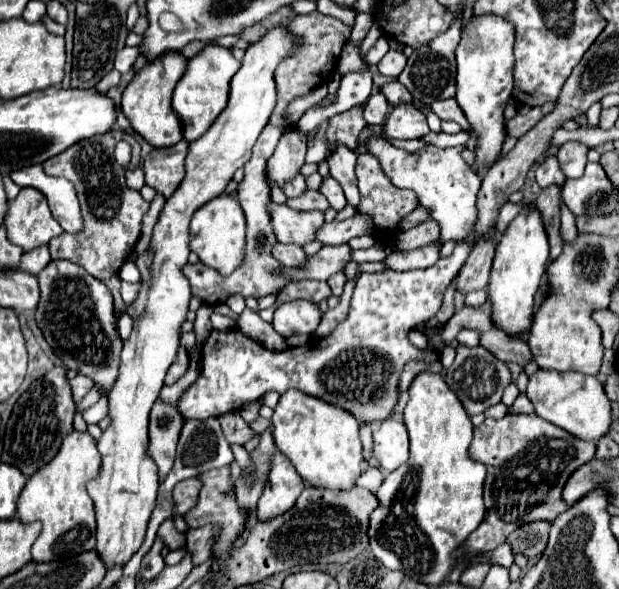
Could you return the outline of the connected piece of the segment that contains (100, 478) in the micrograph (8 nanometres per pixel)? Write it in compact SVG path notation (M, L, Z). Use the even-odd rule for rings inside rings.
M288 26L270 28L260 40L250 44L244 52L242 66L230 82L228 108L216 118L216 122L190 144L186 158L186 176L176 192L166 200L160 220L154 226L150 240L152 262L148 264L150 280L140 282L138 298L126 308L126 314L134 320L132 334L124 340L120 352L120 372L108 392L108 416L110 426L98 440L102 456L100 474L86 484L96 508L96 552L106 564L106 570L114 566L126 566L144 542L148 520L156 506L158 474L156 464L148 456L148 414L158 398L164 376L178 356L182 324L186 322L190 304L190 280L184 276L184 266L190 254L190 218L192 214L224 192L232 174L242 168L252 152L252 146L264 126L268 124L276 106L276 80L274 72L278 64L298 52L302 38L292 34Z

